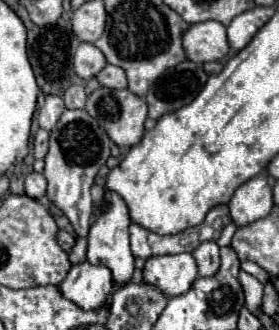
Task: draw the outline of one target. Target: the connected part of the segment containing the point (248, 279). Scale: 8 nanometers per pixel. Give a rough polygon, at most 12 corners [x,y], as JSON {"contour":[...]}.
{"contour":[[251,274],[239,276],[247,310],[263,308],[263,284]]}

